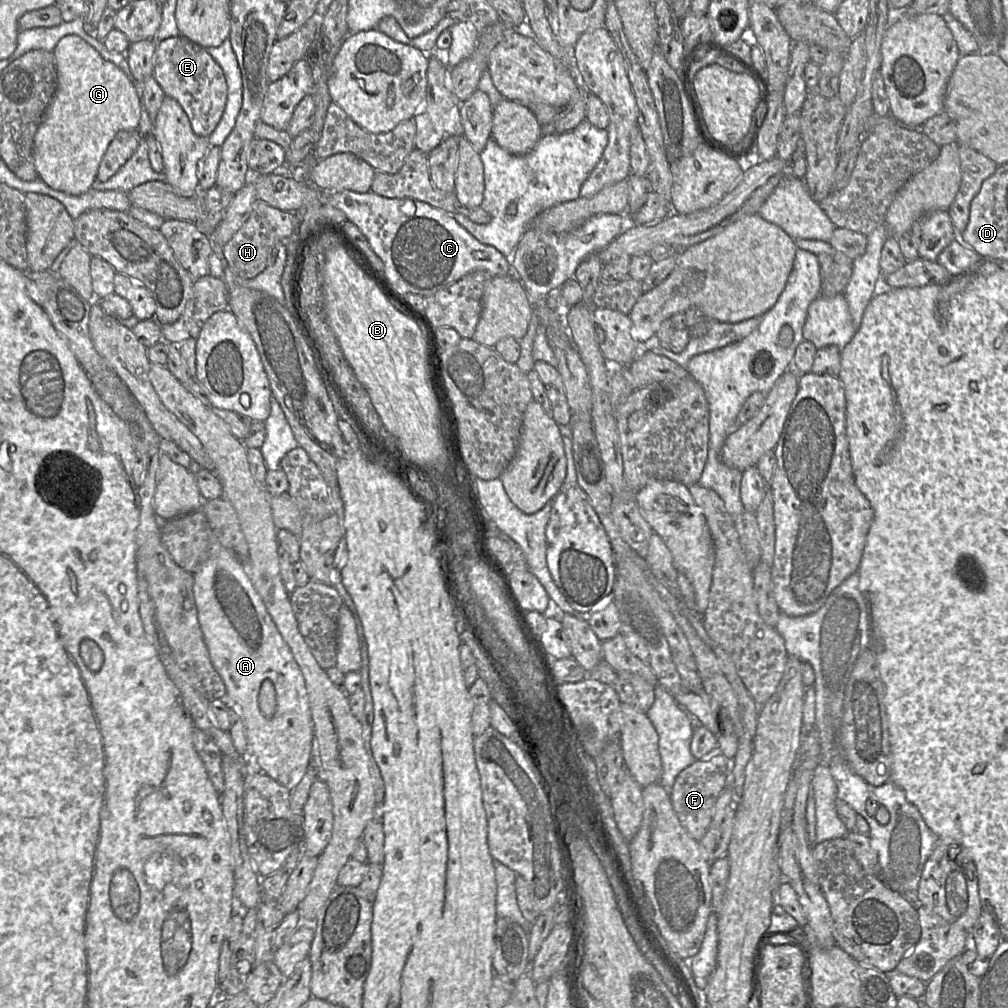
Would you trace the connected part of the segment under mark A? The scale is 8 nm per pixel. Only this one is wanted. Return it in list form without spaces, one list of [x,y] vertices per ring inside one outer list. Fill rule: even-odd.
[[[213,534],[210,535],[207,558],[193,574],[193,578],[198,621],[211,663],[225,685],[226,698],[237,707],[246,727],[249,750],[247,759],[257,770],[290,789],[299,783],[308,768],[314,740],[308,694],[299,666],[255,590],[246,568]],[[264,680],[271,681],[276,694],[276,709],[271,718],[264,716],[258,705],[259,690]]]

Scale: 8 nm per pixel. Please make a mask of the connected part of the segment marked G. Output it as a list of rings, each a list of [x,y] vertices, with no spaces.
[[[64,36],[52,53],[56,61],[57,88],[34,136],[34,166],[38,177],[50,188],[78,196],[92,188],[101,160],[117,133],[138,130],[141,117],[140,101],[127,75],[118,66],[105,60],[81,37]]]

